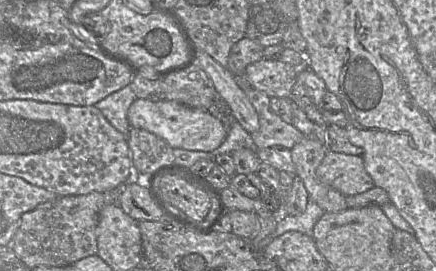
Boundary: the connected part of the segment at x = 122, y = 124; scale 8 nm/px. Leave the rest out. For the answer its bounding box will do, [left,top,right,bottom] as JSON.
[94,84,137,137]

